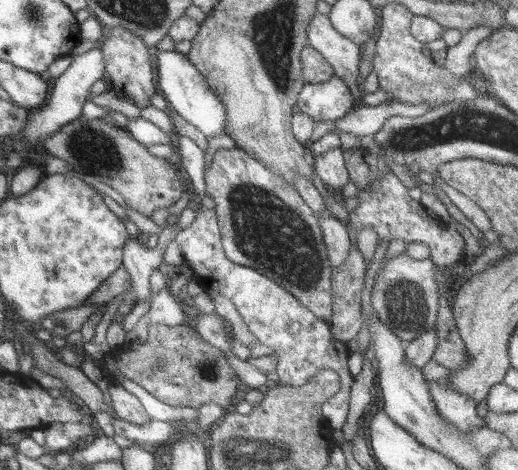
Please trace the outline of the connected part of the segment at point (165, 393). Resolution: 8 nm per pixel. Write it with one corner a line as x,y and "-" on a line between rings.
190,323
176,326
150,324
148,332
146,343
132,348
128,343
112,351
122,376
172,407
198,409
206,404
218,404
221,409
232,410
231,400
236,394
238,379
220,349
202,339

